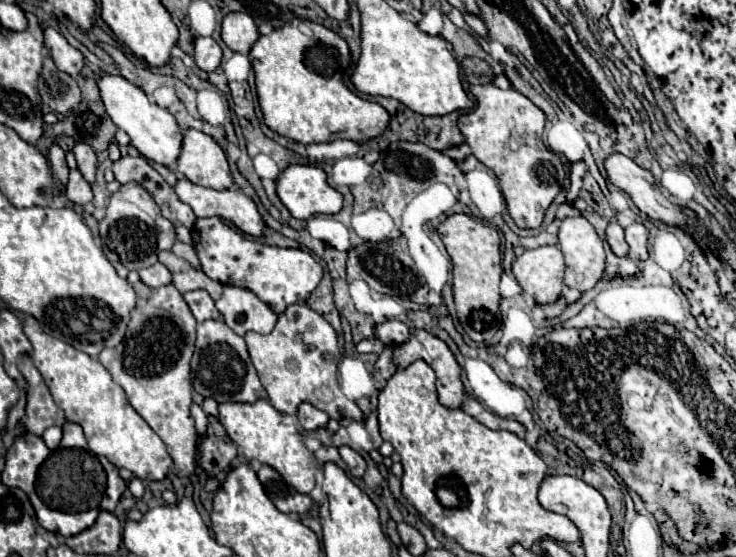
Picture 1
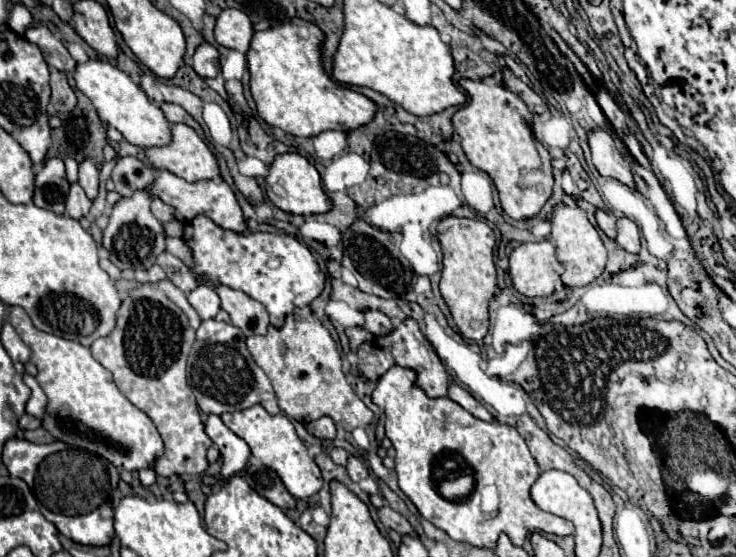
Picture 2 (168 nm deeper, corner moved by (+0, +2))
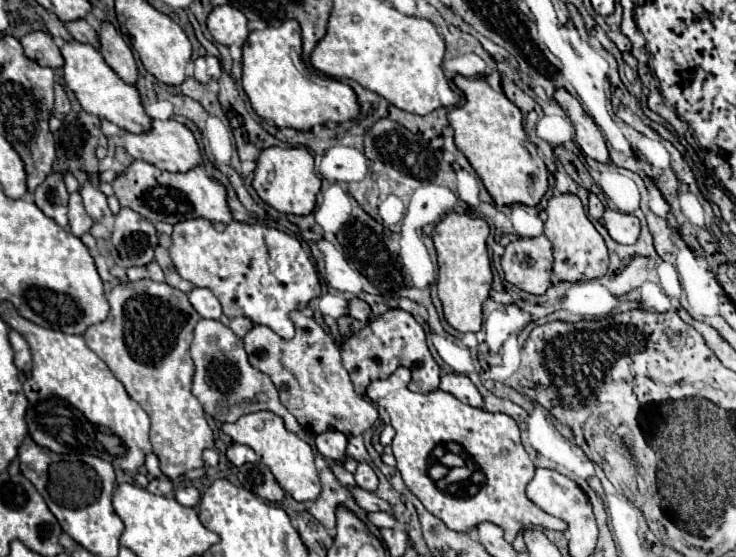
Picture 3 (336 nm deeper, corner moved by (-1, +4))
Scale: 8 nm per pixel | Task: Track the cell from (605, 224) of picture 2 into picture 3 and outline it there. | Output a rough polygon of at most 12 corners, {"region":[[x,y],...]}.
{"region":[[590,192],[588,212],[592,218],[602,222],[604,204],[596,194]]}

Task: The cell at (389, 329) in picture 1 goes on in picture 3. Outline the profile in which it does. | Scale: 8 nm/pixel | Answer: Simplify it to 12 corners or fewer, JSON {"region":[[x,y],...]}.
{"region":[[364,300],[350,302],[348,314],[360,322],[372,320],[372,310]]}

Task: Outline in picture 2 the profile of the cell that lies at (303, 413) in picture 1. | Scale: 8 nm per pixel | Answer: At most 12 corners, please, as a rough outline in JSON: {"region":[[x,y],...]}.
{"region":[[327,416],[309,422],[309,434],[319,440],[337,436],[333,420]]}

